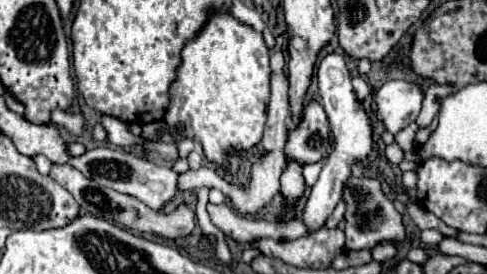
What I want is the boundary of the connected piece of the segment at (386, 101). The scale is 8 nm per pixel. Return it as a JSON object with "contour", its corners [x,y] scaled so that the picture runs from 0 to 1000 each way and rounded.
{"contour":[[[793,296],[768,347],[776,427],[801,485],[817,485],[838,449],[854,442],[871,339],[838,296]]]}

